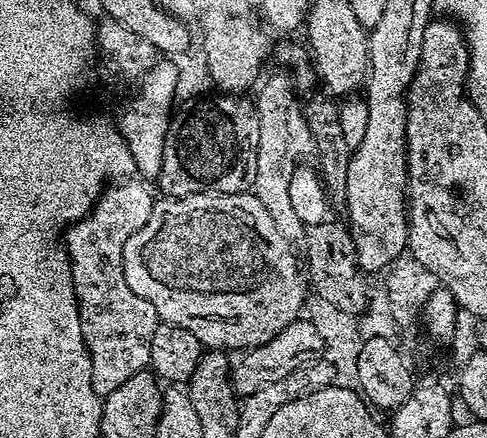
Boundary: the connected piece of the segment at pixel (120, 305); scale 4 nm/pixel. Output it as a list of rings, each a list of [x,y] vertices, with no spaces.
[[[119,179],[108,184],[95,200],[91,212],[65,229],[65,252],[71,262],[71,286],[75,289],[75,302],[79,308],[81,335],[91,360],[93,391],[100,399],[117,391],[125,379],[144,372],[150,366],[153,331],[157,331],[161,324],[157,311],[153,311],[153,303],[149,303],[149,299],[141,299],[141,295],[133,295],[129,283],[125,283],[123,270],[125,243],[136,229],[145,227],[156,203],[156,198],[151,197],[150,191],[142,184],[146,185],[139,179]]]

